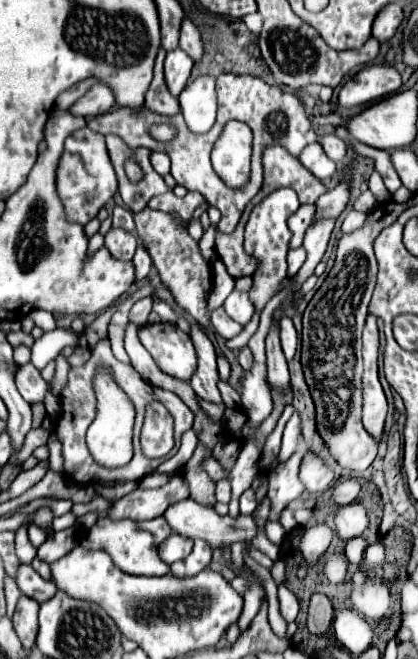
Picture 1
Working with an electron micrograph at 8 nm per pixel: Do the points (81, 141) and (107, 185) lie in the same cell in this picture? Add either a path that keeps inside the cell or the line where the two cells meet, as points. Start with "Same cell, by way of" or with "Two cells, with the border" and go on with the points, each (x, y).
Same cell, by way of (98, 162)

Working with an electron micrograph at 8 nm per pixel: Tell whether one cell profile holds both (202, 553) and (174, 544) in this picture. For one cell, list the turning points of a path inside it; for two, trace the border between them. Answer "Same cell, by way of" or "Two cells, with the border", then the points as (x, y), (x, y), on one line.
Two cells, with the border (170, 566), (177, 561), (182, 561), (191, 554), (194, 540)

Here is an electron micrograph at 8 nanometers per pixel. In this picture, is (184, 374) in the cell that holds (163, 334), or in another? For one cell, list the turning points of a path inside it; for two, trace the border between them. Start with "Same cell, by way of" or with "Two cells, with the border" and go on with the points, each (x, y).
Same cell, by way of (177, 353)

